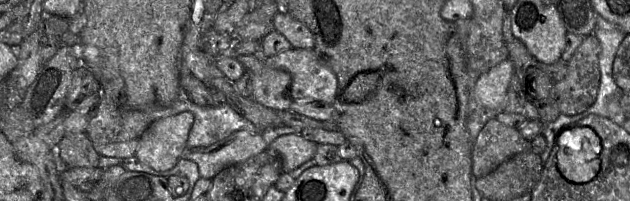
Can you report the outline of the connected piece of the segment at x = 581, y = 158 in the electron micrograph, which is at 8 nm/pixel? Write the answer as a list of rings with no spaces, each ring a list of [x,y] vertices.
[[[566,128],[558,137],[558,170],[570,182],[587,183],[600,170],[601,152],[601,139],[593,129]]]

